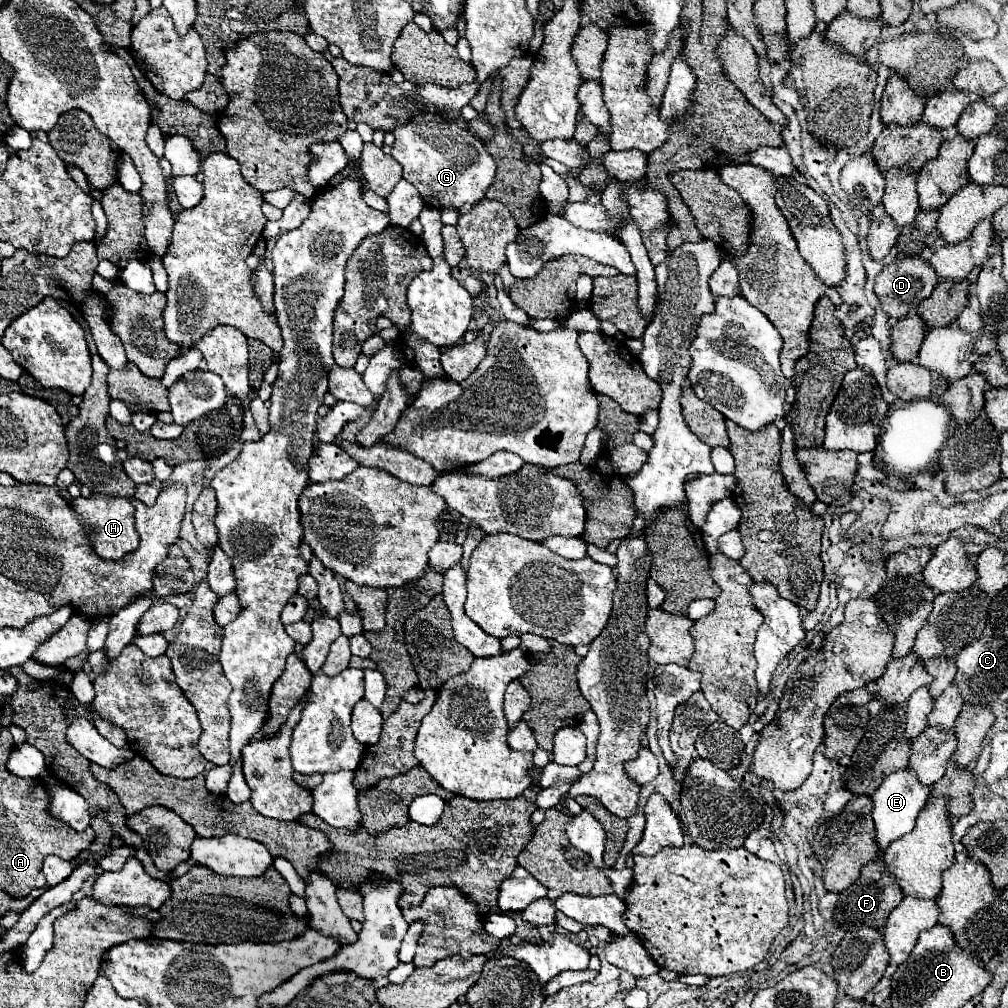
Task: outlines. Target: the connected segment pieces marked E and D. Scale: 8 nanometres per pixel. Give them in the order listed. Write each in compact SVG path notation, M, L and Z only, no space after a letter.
M903 768L903 770L895 770L893 774L889 774L883 784L875 790L873 794L873 820L875 820L875 828L877 828L877 844L881 848L889 846L895 838L907 834L917 820L917 814L921 812L925 800L929 798L931 788L923 786L921 782L917 782L917 774L911 768Z
M911 256L911 258L895 258L891 264L887 264L881 274L877 276L877 282L875 282L875 292L881 300L881 306L883 310L889 314L889 318L903 318L909 314L909 310L913 306L919 306L919 302L923 298L929 298L933 288L937 286L939 278L933 270L933 266L923 260L921 256Z

